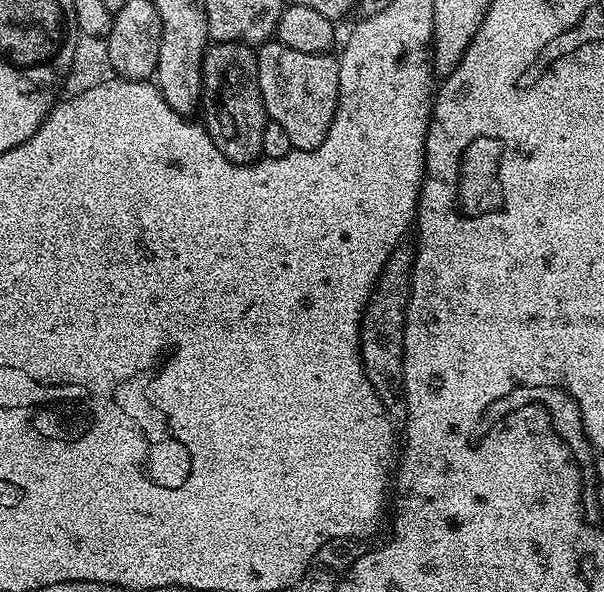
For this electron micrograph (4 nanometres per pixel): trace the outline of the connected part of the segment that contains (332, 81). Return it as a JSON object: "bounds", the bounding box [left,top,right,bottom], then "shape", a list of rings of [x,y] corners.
{"bounds":[257,39,340,149],"shape":[[[277,39],[257,46],[260,95],[271,122],[284,129],[294,149],[315,149],[324,143],[334,122],[340,91],[338,62],[330,53],[292,51]]]}

